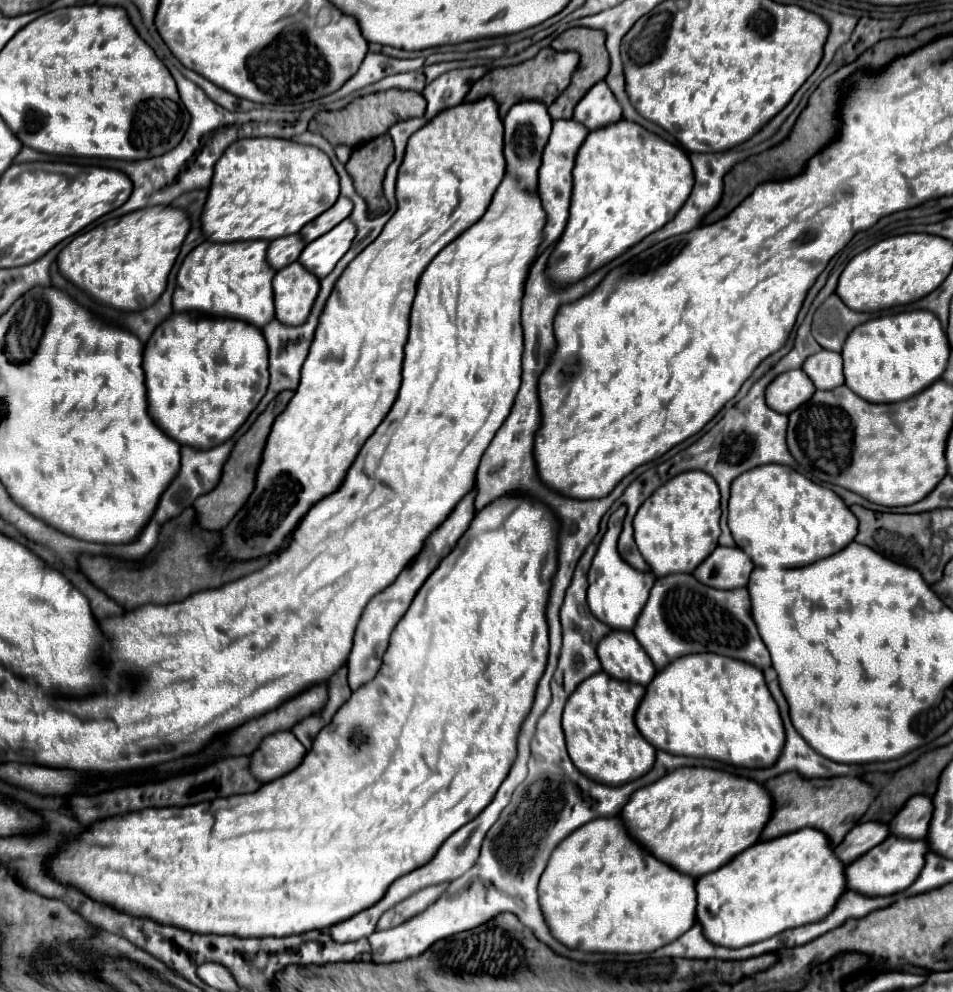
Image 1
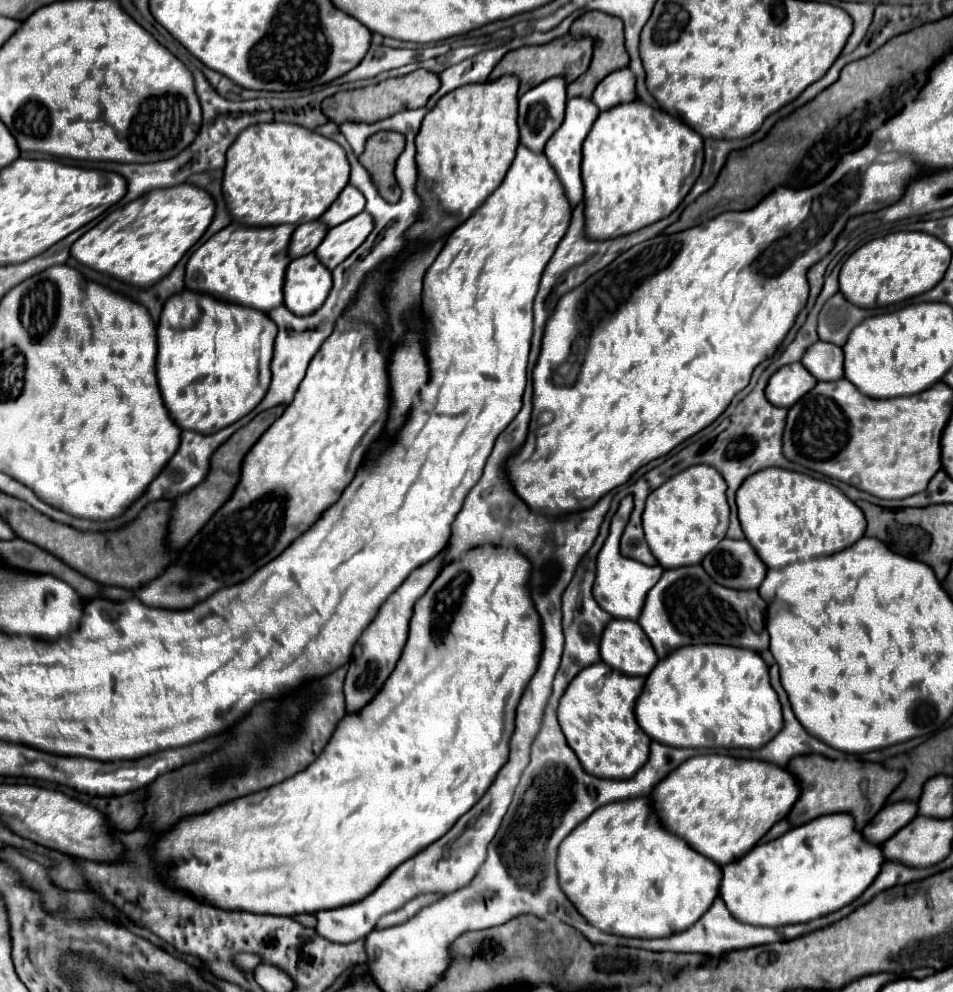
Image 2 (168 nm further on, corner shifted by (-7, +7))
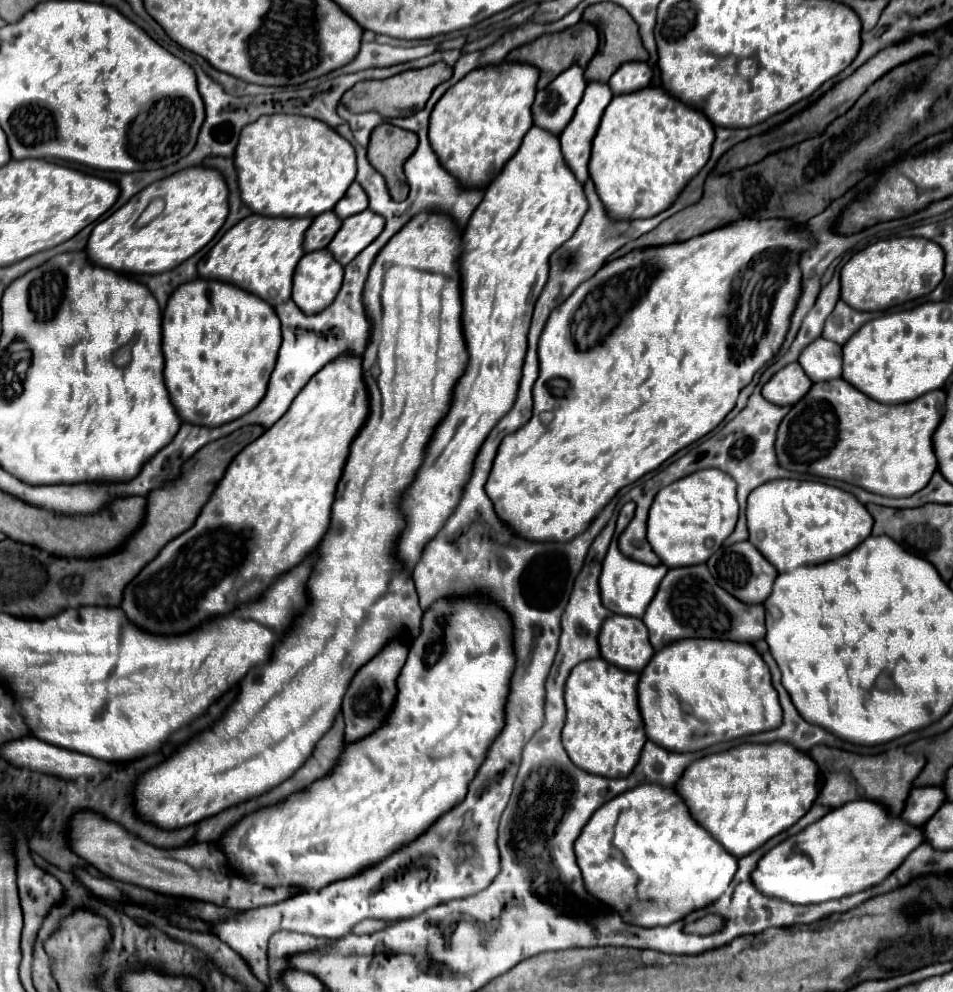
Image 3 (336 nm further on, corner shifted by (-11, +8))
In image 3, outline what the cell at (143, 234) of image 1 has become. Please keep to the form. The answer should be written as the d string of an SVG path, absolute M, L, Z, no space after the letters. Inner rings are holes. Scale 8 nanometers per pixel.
M185 168L185 172L175 172L157 184L149 184L149 188L141 190L133 200L115 210L109 218L101 220L87 242L87 256L103 268L125 272L125 274L161 274L177 268L183 260L197 254L223 226L229 206L227 206L227 186L223 176L211 168Z

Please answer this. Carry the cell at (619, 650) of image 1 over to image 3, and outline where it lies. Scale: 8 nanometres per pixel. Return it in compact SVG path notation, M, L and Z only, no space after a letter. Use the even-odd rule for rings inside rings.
M611 616L605 620L599 636L601 656L621 670L641 672L653 658L655 650L649 644L649 634L639 618Z

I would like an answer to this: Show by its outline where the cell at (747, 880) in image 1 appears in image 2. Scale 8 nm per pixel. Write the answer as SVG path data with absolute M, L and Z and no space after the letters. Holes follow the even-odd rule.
M831 813L825 817L817 817L801 827L793 827L779 839L757 845L739 861L725 865L719 893L727 909L743 923L767 925L767 927L805 923L823 917L827 913L833 913L855 901L879 875L883 863L885 857L881 857L881 847L867 841L863 833L855 829L853 819L849 815Z

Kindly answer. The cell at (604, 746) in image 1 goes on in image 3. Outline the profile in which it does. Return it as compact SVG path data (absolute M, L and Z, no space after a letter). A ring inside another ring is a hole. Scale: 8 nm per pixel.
M603 658L585 660L573 668L565 684L567 720L563 728L563 746L573 764L605 778L631 774L647 742L637 704L637 684L637 672L621 670Z

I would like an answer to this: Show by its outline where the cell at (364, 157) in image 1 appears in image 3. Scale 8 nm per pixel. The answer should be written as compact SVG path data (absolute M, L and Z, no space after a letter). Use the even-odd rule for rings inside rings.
M389 122L379 124L371 132L367 158L371 166L385 178L393 200L405 200L409 186L403 174L403 162L415 152L417 134L397 128Z

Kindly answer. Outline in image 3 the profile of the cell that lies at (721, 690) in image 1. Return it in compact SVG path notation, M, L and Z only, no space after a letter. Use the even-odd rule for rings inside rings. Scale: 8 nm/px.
M677 640L677 644L669 644L669 648L663 648L661 652L655 652L653 660L645 666L645 670L641 672L641 680L639 680L639 710L645 722L645 732L647 738L653 740L655 744L661 744L663 748L673 748L673 752L697 752L703 750L707 746L719 744L719 742L729 742L747 734L757 734L757 732L767 732L771 728L777 728L781 724L781 704L779 704L779 696L777 690L771 684L771 674L767 664L763 662L761 654L755 650L753 644L733 644L733 642L723 642L723 640Z

